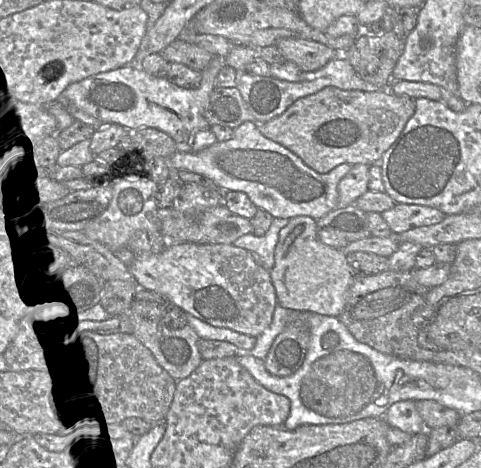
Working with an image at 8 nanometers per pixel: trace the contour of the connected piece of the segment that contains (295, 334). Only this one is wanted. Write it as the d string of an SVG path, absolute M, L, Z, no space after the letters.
M294 310L288 314L287 324L273 341L264 360L265 368L270 374L285 377L293 374L302 366L310 343L308 316L311 313L313 312Z

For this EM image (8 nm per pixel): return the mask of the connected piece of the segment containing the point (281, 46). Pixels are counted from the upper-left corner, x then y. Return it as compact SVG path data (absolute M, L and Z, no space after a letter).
M281 38L275 46L285 60L295 63L302 72L316 71L340 55L330 47L308 39Z

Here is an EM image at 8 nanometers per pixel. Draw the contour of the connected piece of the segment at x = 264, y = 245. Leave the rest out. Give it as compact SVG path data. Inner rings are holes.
M274 218L265 235L258 237L253 234L246 234L235 240L232 245L258 254L264 262L262 267L270 272L275 263L274 251L279 232L289 223L289 220L286 218Z

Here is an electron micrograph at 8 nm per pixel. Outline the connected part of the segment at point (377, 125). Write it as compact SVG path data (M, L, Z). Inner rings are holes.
M328 86L312 95L299 98L283 114L258 126L263 136L295 153L314 171L326 174L340 164L377 164L384 152L400 136L414 112L415 100L408 96L395 95L388 90L341 90Z

